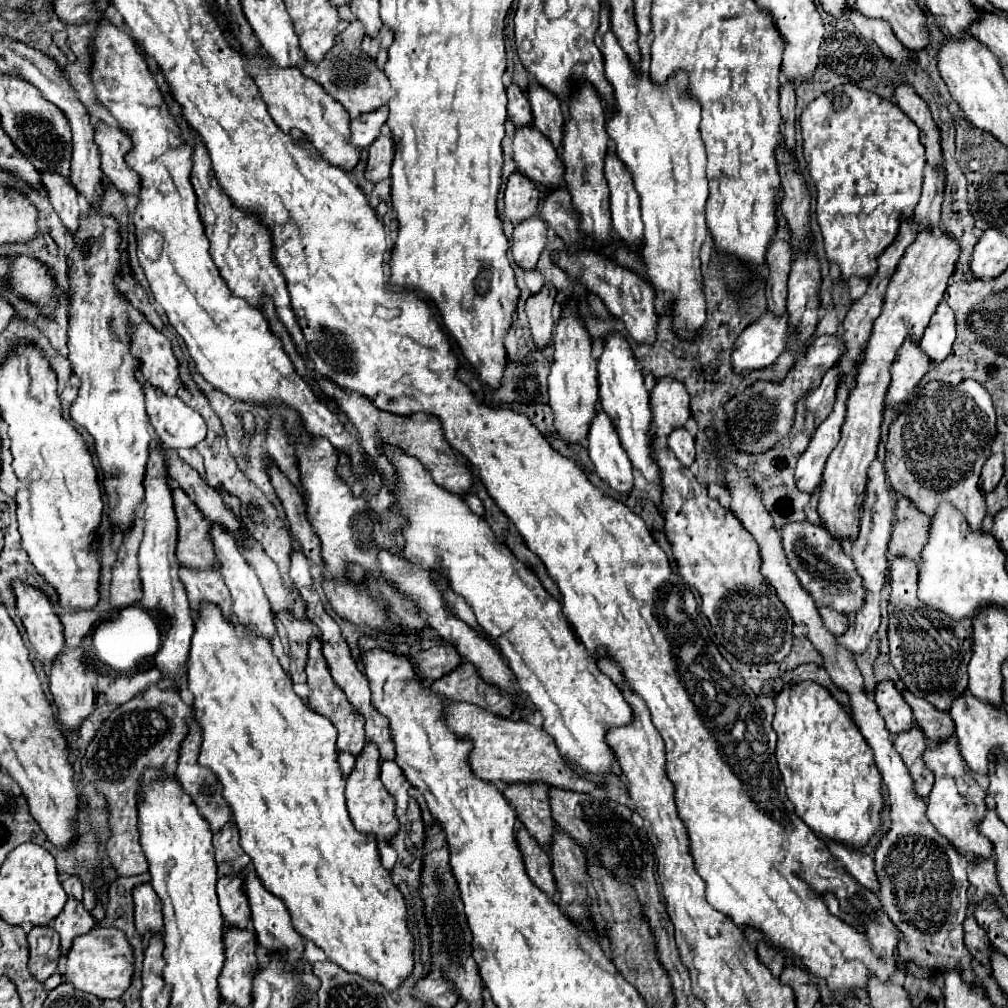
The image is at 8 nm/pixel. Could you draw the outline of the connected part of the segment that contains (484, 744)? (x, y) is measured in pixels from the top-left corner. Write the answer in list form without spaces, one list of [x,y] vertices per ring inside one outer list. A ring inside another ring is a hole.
[[[450,703],[446,707],[446,723],[448,727],[464,737],[470,737],[474,741],[474,749],[470,755],[470,765],[474,775],[486,781],[504,781],[504,783],[518,783],[518,781],[544,781],[548,785],[580,791],[580,793],[592,793],[600,789],[590,779],[582,779],[578,773],[574,773],[568,763],[562,759],[554,739],[542,731],[542,727],[534,727],[532,723],[520,719],[502,719],[500,715],[494,715],[482,707],[470,705],[470,703]]]

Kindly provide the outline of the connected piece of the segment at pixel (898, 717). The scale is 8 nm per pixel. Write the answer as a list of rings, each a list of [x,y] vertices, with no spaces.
[[[892,681],[878,683],[878,687],[874,691],[874,701],[876,701],[880,715],[884,717],[890,733],[906,733],[916,725],[910,705],[904,701],[902,693],[896,689],[896,685]]]

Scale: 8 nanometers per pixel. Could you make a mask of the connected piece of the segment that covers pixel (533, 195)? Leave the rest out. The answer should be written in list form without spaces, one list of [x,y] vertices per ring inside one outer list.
[[[518,171],[508,177],[504,191],[504,215],[510,223],[520,223],[538,213],[540,189]]]

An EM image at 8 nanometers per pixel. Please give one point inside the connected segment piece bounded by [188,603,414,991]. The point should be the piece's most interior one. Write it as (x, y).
(276, 759)

